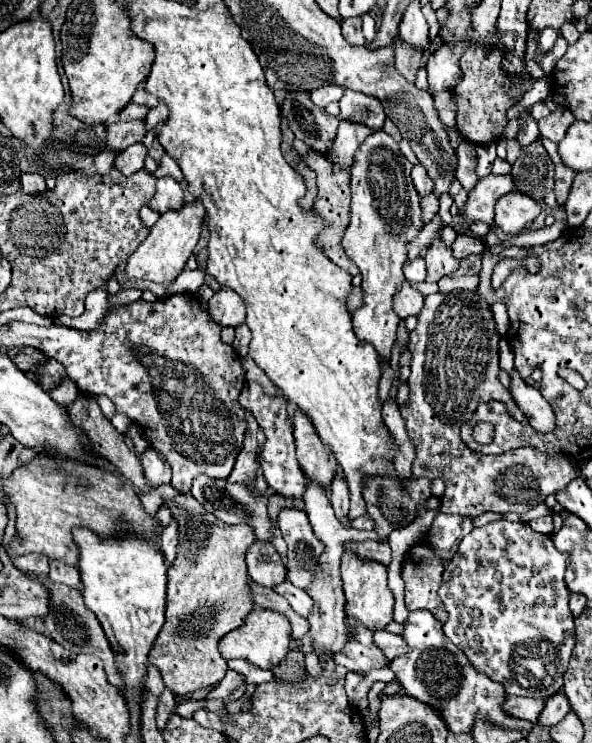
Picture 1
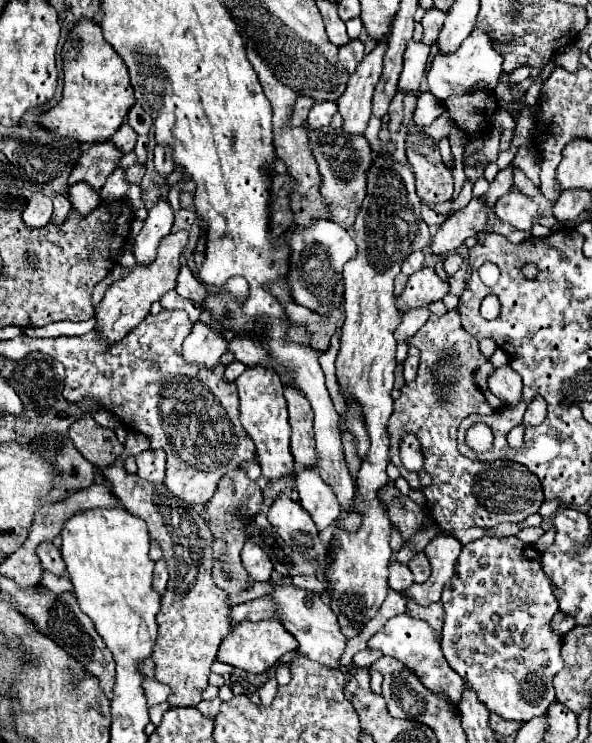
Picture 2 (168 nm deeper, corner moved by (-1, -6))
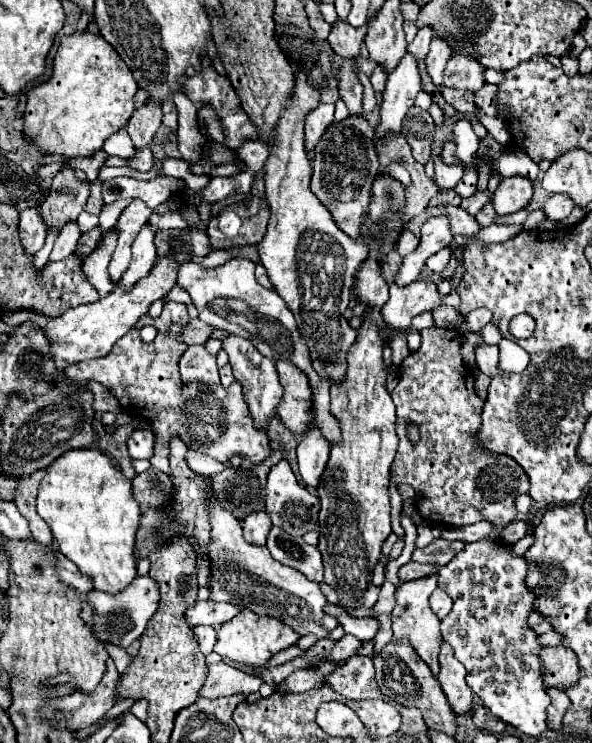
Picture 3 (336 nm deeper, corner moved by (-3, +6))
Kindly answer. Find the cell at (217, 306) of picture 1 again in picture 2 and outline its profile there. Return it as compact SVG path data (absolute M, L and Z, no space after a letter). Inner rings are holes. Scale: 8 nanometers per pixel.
M196 322L188 338L184 340L182 354L188 362L214 368L226 350L228 350L228 340L218 328L204 322Z

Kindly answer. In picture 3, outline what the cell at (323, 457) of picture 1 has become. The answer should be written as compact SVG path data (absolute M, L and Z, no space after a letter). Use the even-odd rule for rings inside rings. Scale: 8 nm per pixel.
M276 362L278 378L284 388L282 404L278 408L278 416L282 418L284 426L292 430L296 436L302 436L304 430L310 424L310 400L312 400L312 390L308 378L292 364L288 362Z

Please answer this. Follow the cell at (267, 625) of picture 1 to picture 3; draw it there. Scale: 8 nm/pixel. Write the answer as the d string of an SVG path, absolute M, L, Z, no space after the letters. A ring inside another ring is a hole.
M242 610L240 614L236 614L232 620L224 622L216 630L214 652L218 652L220 656L224 656L232 662L240 662L240 664L248 664L248 666L256 668L256 666L266 666L266 662L274 654L294 646L298 642L298 638L300 636L296 632L292 632L292 628L288 628L282 620L272 618L272 616L258 616L250 610Z

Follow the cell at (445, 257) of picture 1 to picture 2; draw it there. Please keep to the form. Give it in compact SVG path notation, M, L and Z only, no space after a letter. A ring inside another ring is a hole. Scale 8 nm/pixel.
M422 268L420 272L412 274L402 296L396 300L400 312L408 312L412 308L428 306L434 300L442 300L448 294L448 282L440 278L434 268Z

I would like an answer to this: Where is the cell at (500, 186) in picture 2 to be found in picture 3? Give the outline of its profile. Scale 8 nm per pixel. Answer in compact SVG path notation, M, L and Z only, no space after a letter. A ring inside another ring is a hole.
M476 192L476 194L470 196L468 200L462 200L462 202L460 202L460 208L464 208L468 214L474 216L488 200L490 200L490 198L488 198L488 192Z

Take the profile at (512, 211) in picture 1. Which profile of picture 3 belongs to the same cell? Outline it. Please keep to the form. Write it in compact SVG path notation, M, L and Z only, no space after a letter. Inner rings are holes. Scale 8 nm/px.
M512 176L500 182L498 190L494 192L492 204L498 214L514 214L530 204L532 194L534 194L532 180L524 176Z

